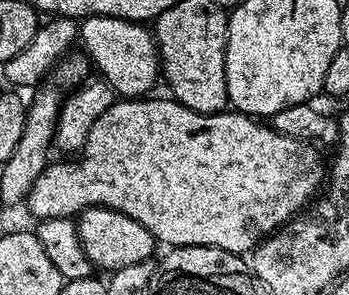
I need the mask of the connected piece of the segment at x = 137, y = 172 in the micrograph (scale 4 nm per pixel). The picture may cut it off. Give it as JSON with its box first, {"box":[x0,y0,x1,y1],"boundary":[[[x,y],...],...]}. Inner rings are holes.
{"box":[26,96,326,256],"boundary":[[[145,96],[117,100],[113,102],[110,108],[106,108],[106,112],[102,112],[102,116],[98,116],[98,120],[94,120],[94,128],[90,128],[88,141],[84,143],[84,148],[79,151],[78,157],[75,160],[60,160],[64,162],[53,161],[44,169],[42,176],[38,176],[35,190],[32,190],[28,194],[26,210],[29,210],[36,217],[36,220],[43,220],[45,218],[65,217],[66,210],[63,210],[60,206],[52,206],[52,198],[57,198],[64,206],[70,205],[71,202],[81,202],[79,205],[84,208],[105,206],[106,208],[117,210],[126,216],[130,216],[130,220],[138,220],[138,224],[145,226],[155,236],[157,243],[164,245],[165,242],[165,247],[213,246],[214,248],[222,248],[231,254],[244,256],[255,250],[268,235],[275,234],[291,218],[296,217],[299,211],[309,205],[310,200],[317,197],[318,191],[325,185],[326,162],[325,159],[324,162],[320,159],[321,151],[313,143],[294,140],[290,136],[278,133],[277,130],[272,129],[271,125],[268,124],[260,127],[256,123],[259,121],[255,117],[247,114],[241,114],[239,112],[231,112],[232,114],[228,114],[229,112],[199,114],[190,108],[186,108],[181,102],[177,102],[171,97],[154,97]]]}

